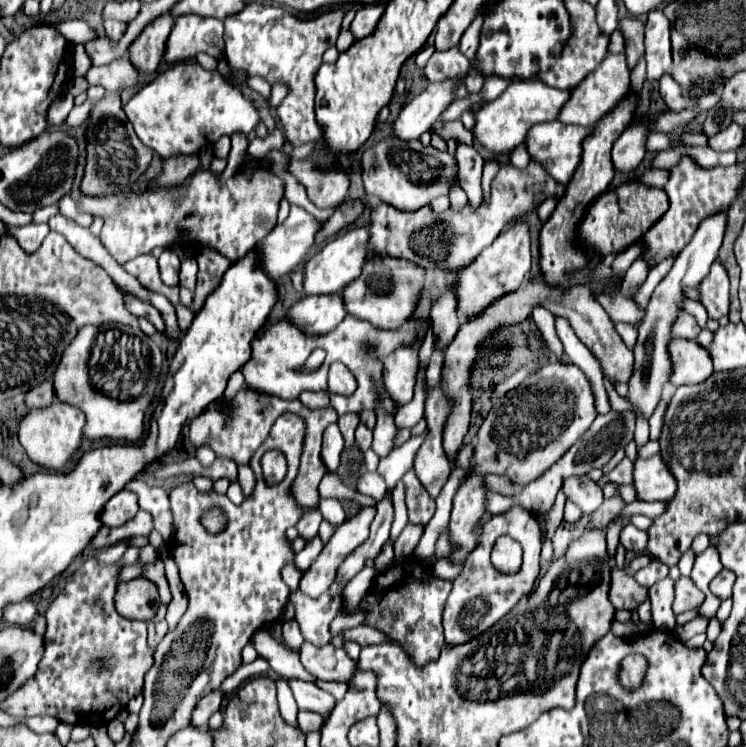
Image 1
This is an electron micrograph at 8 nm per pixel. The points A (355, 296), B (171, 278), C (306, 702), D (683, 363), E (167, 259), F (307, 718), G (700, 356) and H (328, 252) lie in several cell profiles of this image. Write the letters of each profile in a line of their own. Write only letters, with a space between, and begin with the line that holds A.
A
B E
C
D G
F
H

